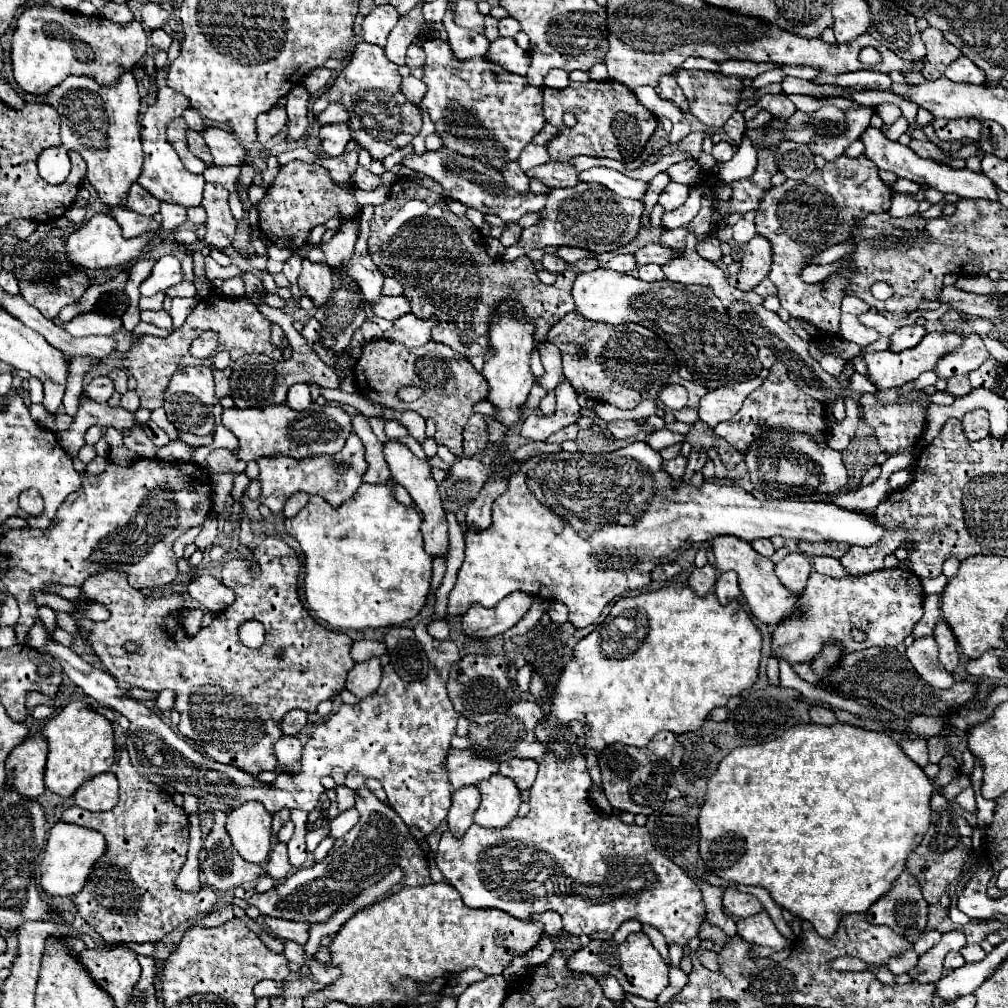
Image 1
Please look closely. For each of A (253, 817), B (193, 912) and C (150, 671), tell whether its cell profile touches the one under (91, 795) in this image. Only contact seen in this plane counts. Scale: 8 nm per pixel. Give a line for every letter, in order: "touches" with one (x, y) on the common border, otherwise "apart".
A: apart
B: touches (105, 810)
C: apart

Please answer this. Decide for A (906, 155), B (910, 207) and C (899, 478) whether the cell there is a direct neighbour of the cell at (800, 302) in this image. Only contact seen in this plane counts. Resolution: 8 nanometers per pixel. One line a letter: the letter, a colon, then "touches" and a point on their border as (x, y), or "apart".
A: touches (870, 160)
B: touches (890, 202)
C: apart

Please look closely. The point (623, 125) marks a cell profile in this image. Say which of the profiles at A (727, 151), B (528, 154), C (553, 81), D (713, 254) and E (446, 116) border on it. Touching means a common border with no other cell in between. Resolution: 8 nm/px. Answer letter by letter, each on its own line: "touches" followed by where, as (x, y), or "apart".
A: apart
B: touches (548, 153)
C: touches (555, 88)
D: apart
E: touches (542, 105)

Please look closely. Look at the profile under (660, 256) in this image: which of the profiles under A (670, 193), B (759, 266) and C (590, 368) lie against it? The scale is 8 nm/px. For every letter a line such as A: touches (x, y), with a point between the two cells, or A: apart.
A: apart
B: apart
C: apart

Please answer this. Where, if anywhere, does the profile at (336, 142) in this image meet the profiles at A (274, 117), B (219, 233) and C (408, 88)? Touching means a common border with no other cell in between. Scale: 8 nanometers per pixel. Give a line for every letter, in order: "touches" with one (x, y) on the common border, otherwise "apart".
A: apart
B: apart
C: apart

